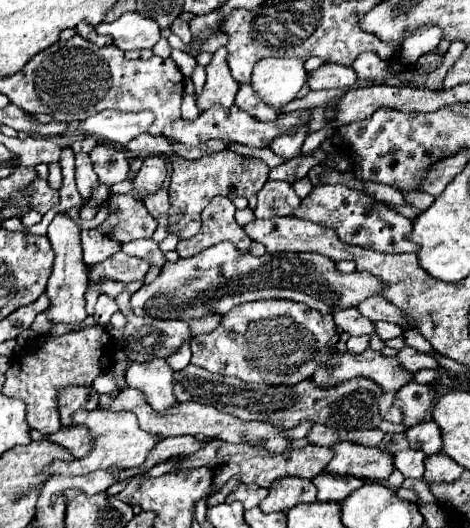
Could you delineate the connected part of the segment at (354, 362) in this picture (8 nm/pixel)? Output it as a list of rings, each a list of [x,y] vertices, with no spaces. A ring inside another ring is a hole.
[[[366,349],[358,355],[334,353],[330,365],[330,369],[322,367],[322,371],[314,375],[312,383],[316,387],[328,389],[356,377],[366,377],[380,385],[382,391],[398,391],[402,385],[406,385],[406,381],[412,379],[412,373],[402,371],[394,357],[382,357],[378,351],[372,349]]]

